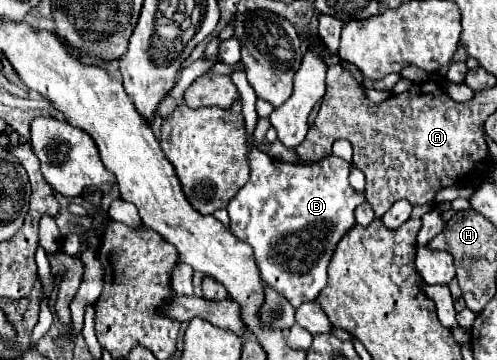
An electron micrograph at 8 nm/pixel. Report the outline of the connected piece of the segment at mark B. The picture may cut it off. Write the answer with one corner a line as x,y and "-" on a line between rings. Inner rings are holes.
251,148
249,154
251,178
229,202
231,232
243,242
251,244
255,252
255,262
261,270
261,276
267,286
273,286
281,296
285,296
295,308
303,302
311,302
327,284
327,266
339,244
339,240
355,224
355,208
365,202
365,194
355,192
349,184
349,164
341,158
329,156
327,160
313,166
295,166
277,160
271,160
267,154

